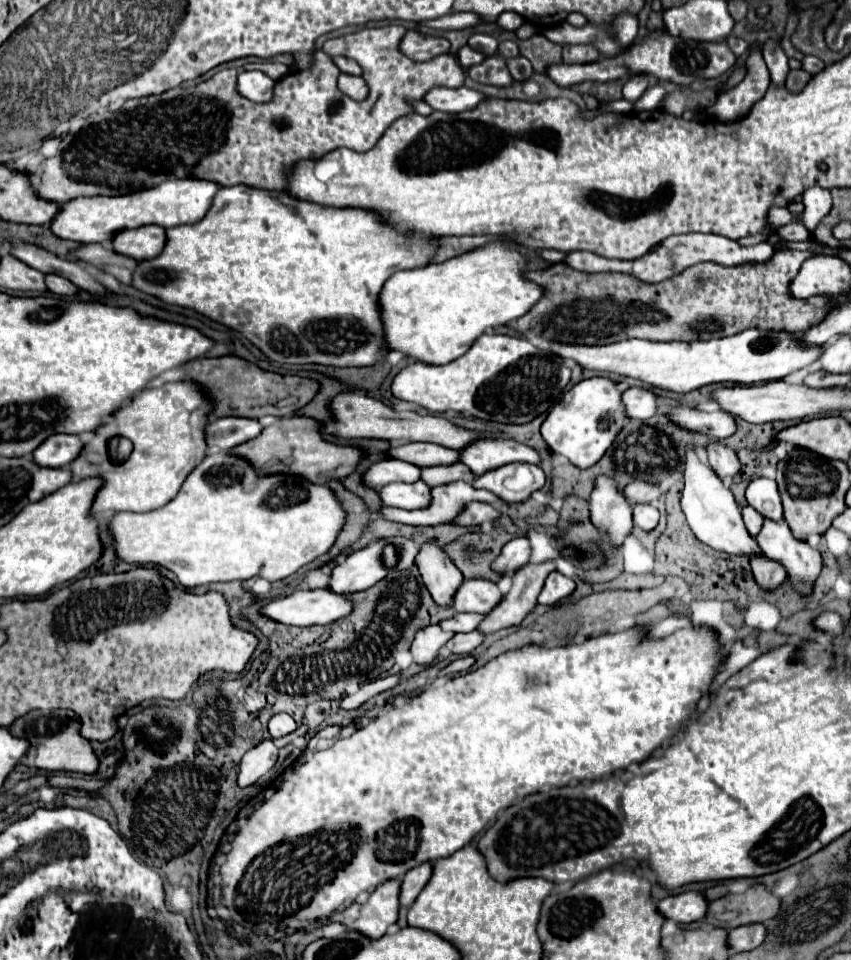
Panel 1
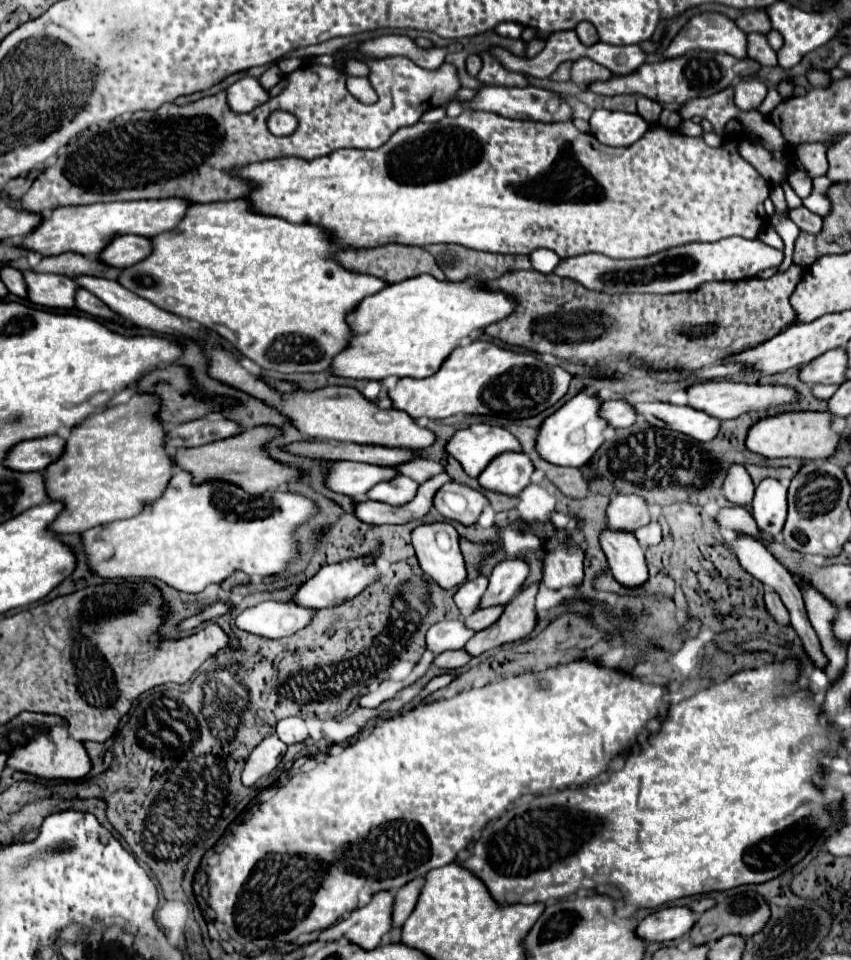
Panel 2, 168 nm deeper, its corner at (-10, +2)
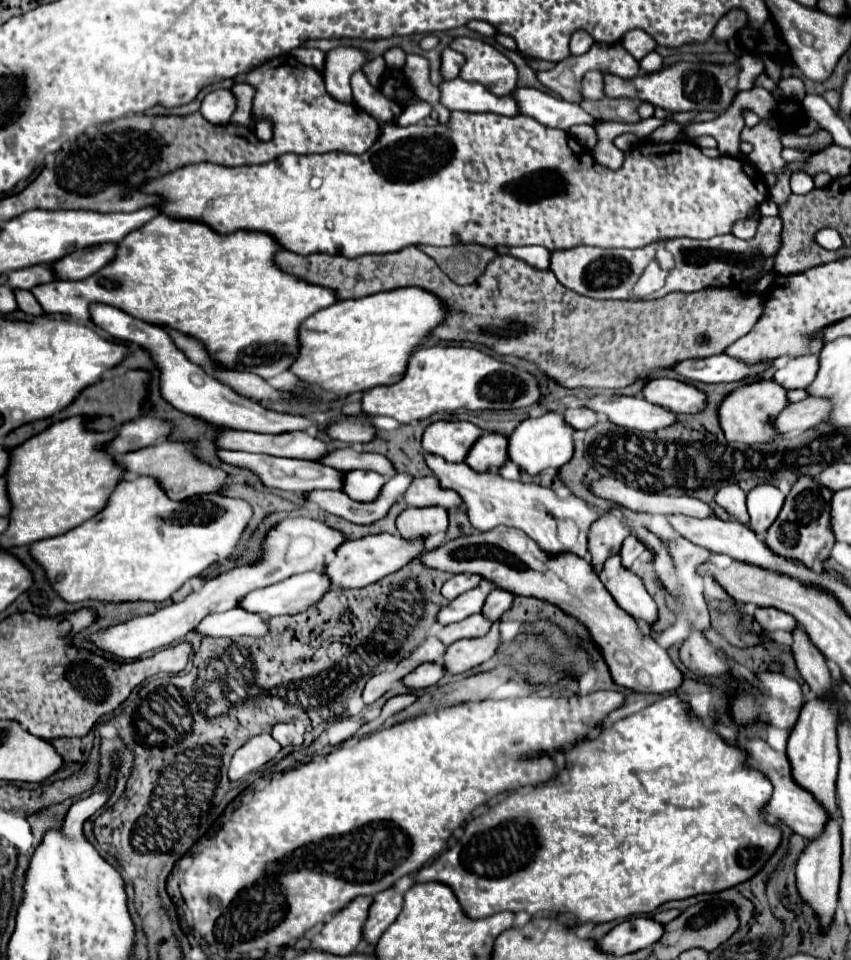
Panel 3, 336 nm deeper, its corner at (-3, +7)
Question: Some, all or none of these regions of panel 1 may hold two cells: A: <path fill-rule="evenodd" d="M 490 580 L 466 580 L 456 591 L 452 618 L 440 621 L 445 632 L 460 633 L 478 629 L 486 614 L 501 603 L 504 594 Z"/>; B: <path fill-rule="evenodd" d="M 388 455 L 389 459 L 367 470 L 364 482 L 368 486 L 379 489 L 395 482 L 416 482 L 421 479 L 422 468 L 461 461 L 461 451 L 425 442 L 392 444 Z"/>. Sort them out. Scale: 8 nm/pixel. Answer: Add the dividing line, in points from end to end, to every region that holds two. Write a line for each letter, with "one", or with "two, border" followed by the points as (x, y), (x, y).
A: two, border (454, 612), (476, 612), (483, 616)
B: two, border (389, 458), (403, 459), (422, 467)

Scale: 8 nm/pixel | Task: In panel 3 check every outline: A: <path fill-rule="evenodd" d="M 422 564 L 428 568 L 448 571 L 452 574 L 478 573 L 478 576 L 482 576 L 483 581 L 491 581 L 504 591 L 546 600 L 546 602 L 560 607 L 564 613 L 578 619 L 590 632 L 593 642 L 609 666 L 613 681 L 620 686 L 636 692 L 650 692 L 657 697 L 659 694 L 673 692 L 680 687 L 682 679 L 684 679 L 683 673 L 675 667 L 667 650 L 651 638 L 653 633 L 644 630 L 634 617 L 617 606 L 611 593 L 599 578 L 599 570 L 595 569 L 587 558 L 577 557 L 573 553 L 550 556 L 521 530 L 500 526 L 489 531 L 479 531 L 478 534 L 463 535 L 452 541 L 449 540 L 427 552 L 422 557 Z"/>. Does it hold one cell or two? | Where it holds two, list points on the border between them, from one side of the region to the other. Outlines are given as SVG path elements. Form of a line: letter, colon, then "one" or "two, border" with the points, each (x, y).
A: one

